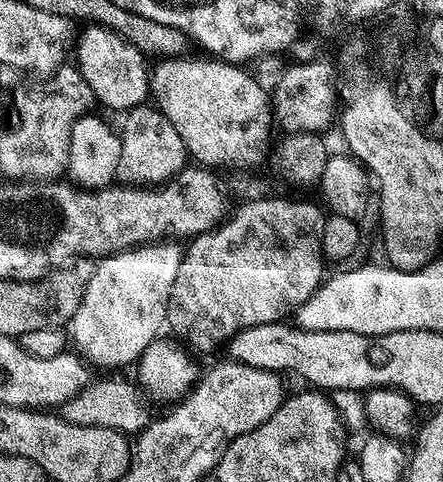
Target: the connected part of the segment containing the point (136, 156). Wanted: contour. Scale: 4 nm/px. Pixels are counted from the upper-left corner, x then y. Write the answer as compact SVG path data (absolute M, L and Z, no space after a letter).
M143 105L133 107L125 112L126 119L120 126L122 137L122 152L120 153L120 165L118 166L117 178L126 185L137 185L150 187L170 182L174 176L181 173L183 167L187 166L188 156L184 141L180 141L180 133L172 121L168 121L157 107Z

